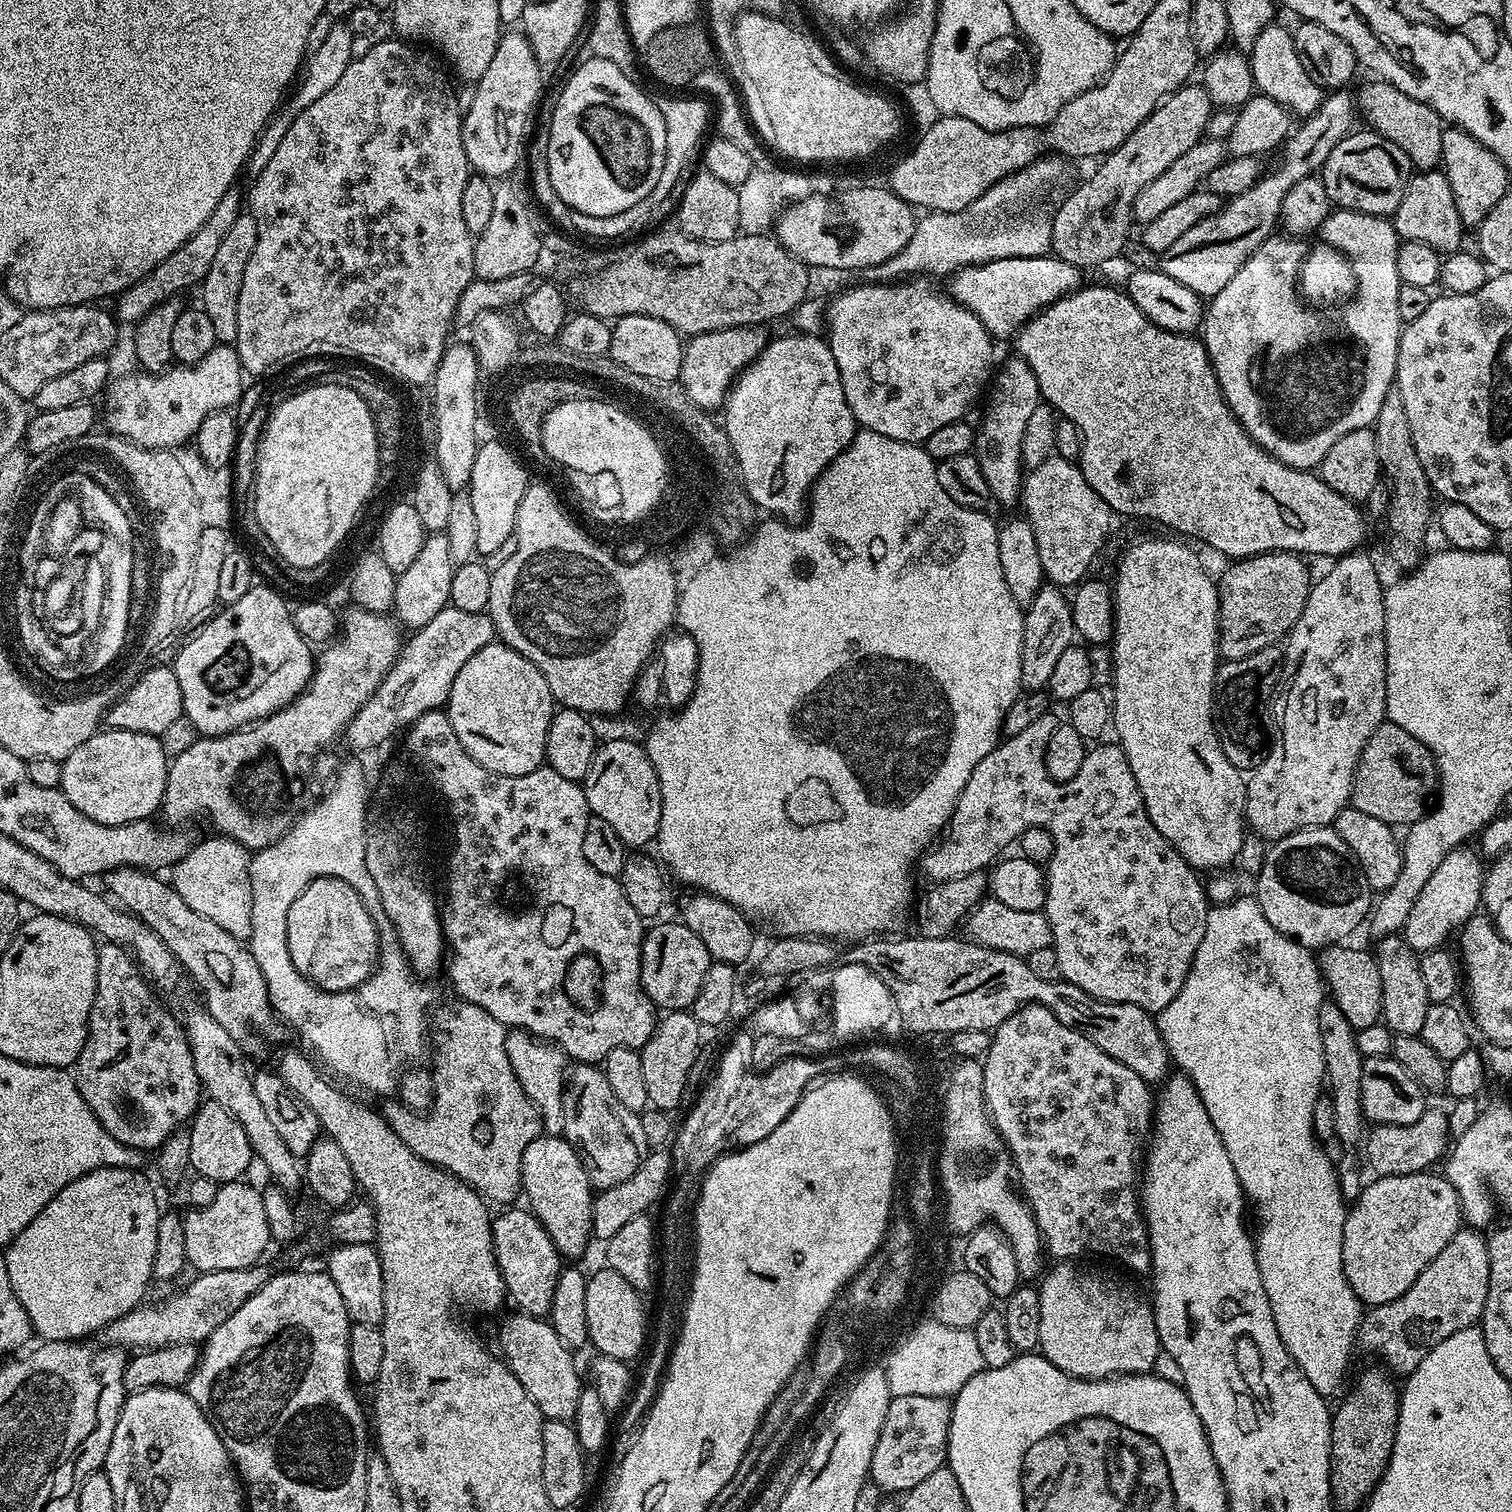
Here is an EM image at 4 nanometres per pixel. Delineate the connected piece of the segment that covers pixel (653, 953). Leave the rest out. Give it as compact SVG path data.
M675 923L649 927L644 937L644 992L660 1010L691 1009L706 982L706 972L714 962L706 946L702 946L702 938L698 938L698 934L694 934L694 930L690 930L684 923Z

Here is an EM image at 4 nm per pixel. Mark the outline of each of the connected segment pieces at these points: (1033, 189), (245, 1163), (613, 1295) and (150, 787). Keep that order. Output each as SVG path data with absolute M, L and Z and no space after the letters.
M1041 158L1035 160L1029 168L1023 172L1015 172L1014 175L1008 176L1005 180L999 180L994 187L986 190L982 198L978 198L974 203L963 212L928 212L919 217L914 234L910 242L894 258L886 258L878 266L870 270L870 276L876 282L896 282L901 278L911 277L913 274L923 274L928 278L937 278L936 276L951 277L952 273L965 268L971 264L985 264L994 262L1002 258L1034 258L1035 256L1047 256L1052 252L1052 229L1040 224L1024 224L1021 228L990 228L984 230L979 228L980 222L986 221L994 215L999 208L1010 208L1014 204L1026 201L1030 196L1036 195L1042 188L1048 187L1054 180L1063 174L1064 168L1061 161L1056 158Z
M205 1099L197 1108L186 1128L190 1134L190 1168L196 1176L210 1178L215 1184L231 1184L239 1181L240 1176L254 1164L254 1153L246 1130L218 1102Z
M601 1267L601 1272L591 1273L588 1276L586 1286L586 1326L588 1327L588 1338L591 1347L596 1347L595 1351L602 1356L632 1362L636 1355L643 1353L646 1348L646 1337L650 1332L650 1320L644 1317L644 1304L636 1289L631 1288L622 1278L622 1274L612 1271L611 1268Z
M117 728L100 730L64 759L60 788L74 807L82 810L82 814L94 818L94 822L99 824L129 824L135 820L147 820L153 815L151 812L155 808L157 811L161 807L169 763L170 757L162 750L158 736Z

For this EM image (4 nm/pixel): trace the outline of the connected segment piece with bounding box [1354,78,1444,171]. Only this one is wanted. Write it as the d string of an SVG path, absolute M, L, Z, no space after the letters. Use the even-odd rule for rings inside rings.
M1375 79L1374 82L1368 82L1361 86L1360 93L1355 93L1354 103L1358 109L1359 115L1368 122L1367 127L1388 141L1394 142L1403 152L1411 158L1413 167L1419 171L1433 171L1439 167L1443 161L1442 134L1444 133L1444 121L1440 115L1427 101L1419 97L1409 95L1408 92L1400 91L1395 84L1388 81Z

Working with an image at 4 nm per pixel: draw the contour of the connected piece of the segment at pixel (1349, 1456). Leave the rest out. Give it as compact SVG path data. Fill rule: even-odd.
M1368 1368L1357 1378L1356 1385L1349 1390L1348 1397L1341 1402L1340 1409L1335 1409L1332 1417L1330 1486L1332 1502L1337 1509L1359 1509L1363 1505L1378 1486L1394 1450L1402 1392L1399 1387L1396 1389L1391 1380L1393 1377L1380 1368Z

